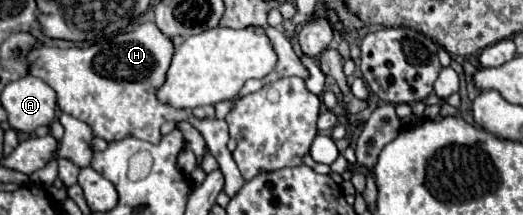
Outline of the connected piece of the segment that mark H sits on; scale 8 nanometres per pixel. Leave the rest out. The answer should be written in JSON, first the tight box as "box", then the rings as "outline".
{"box":[29,22,243,196],"outline":[[[143,22],[131,32],[121,32],[109,42],[91,44],[87,48],[47,48],[39,46],[29,54],[29,74],[47,82],[57,94],[57,106],[61,112],[83,120],[91,126],[93,136],[107,142],[125,136],[135,136],[155,144],[159,140],[159,128],[163,122],[189,122],[205,138],[207,150],[215,156],[225,176],[225,192],[235,196],[235,190],[243,186],[243,178],[235,160],[227,148],[229,130],[227,122],[219,118],[195,118],[191,112],[161,104],[155,90],[165,82],[165,74],[171,64],[175,46],[153,22]]]}

